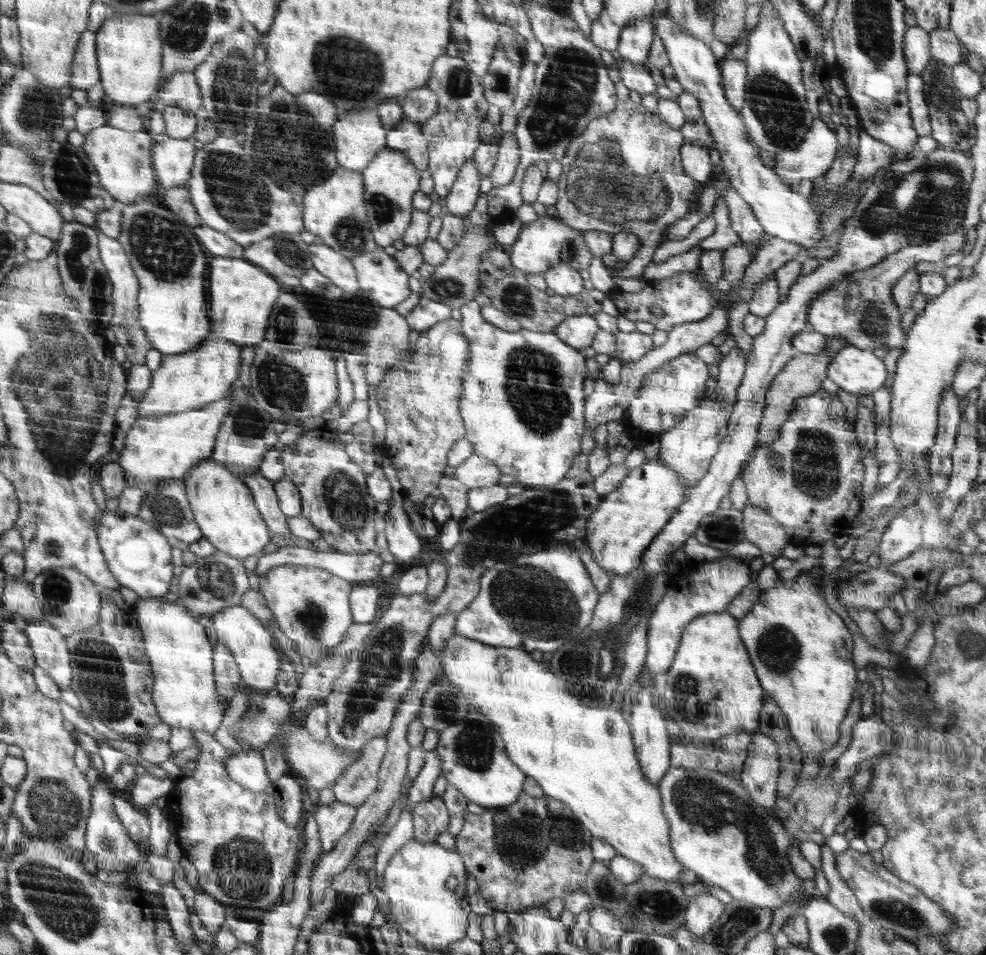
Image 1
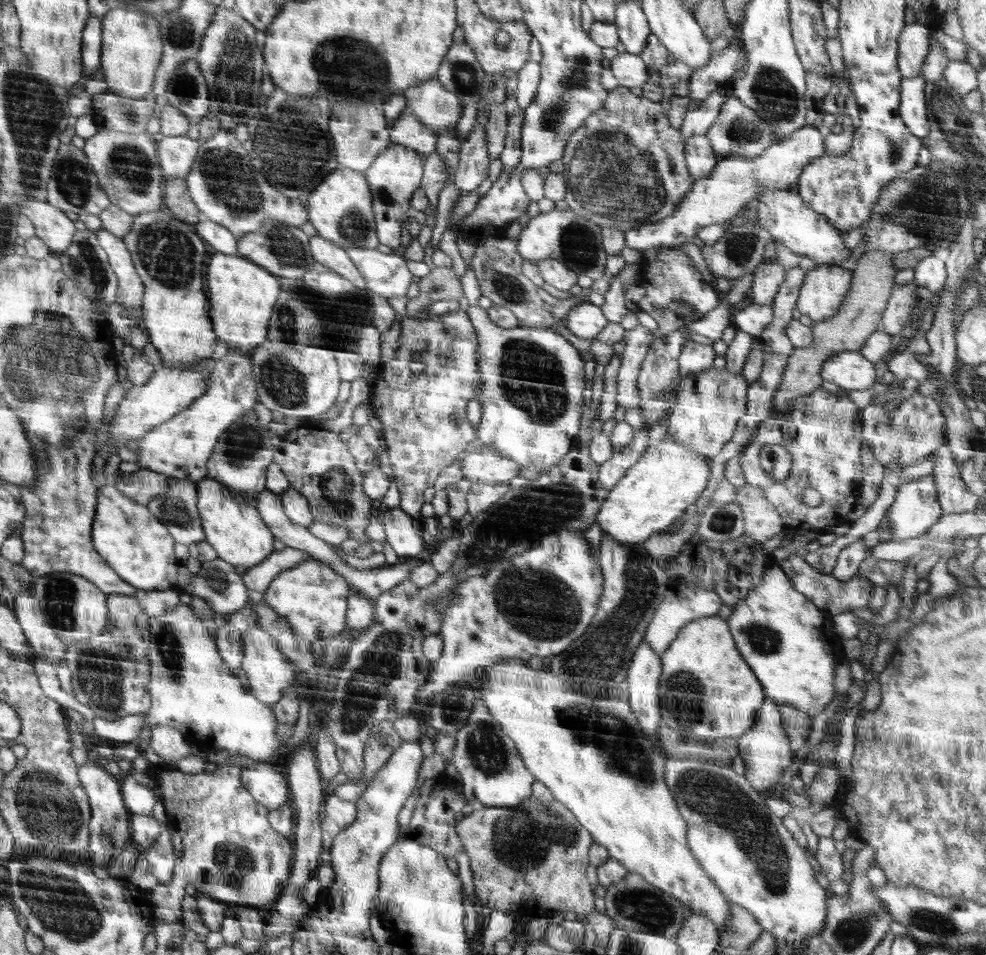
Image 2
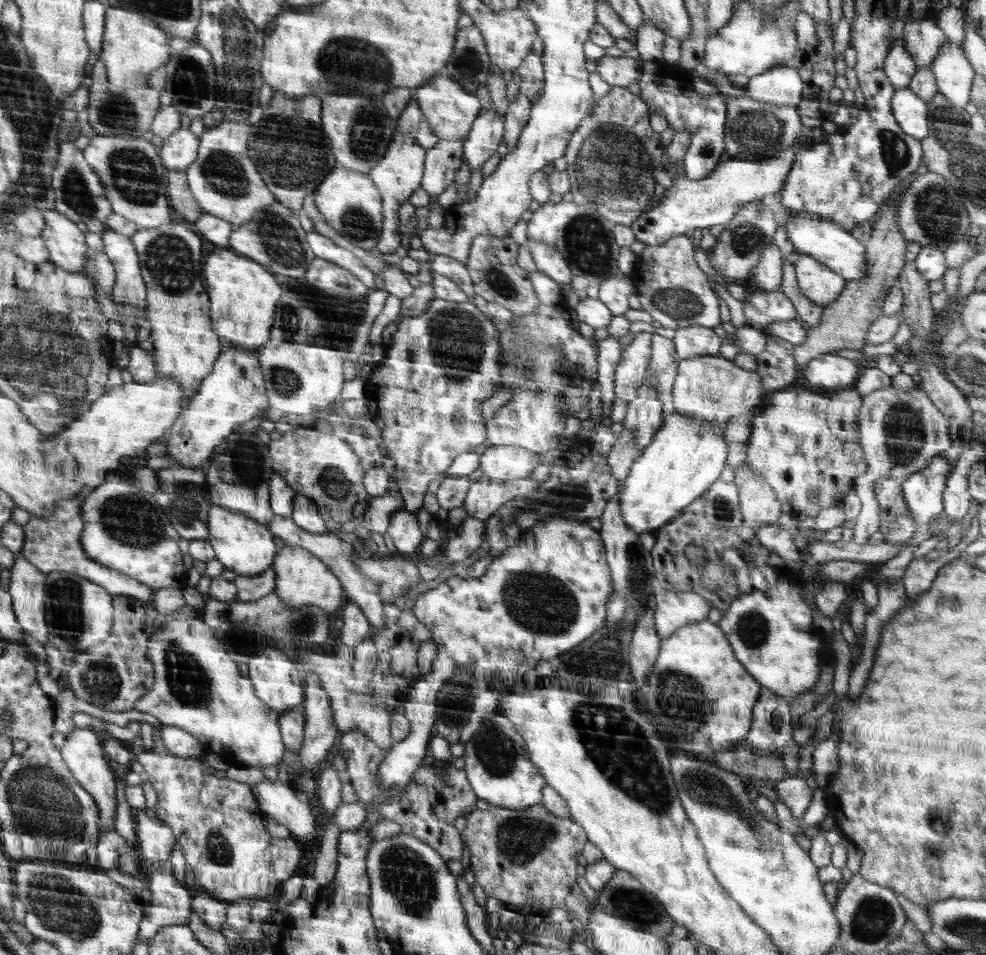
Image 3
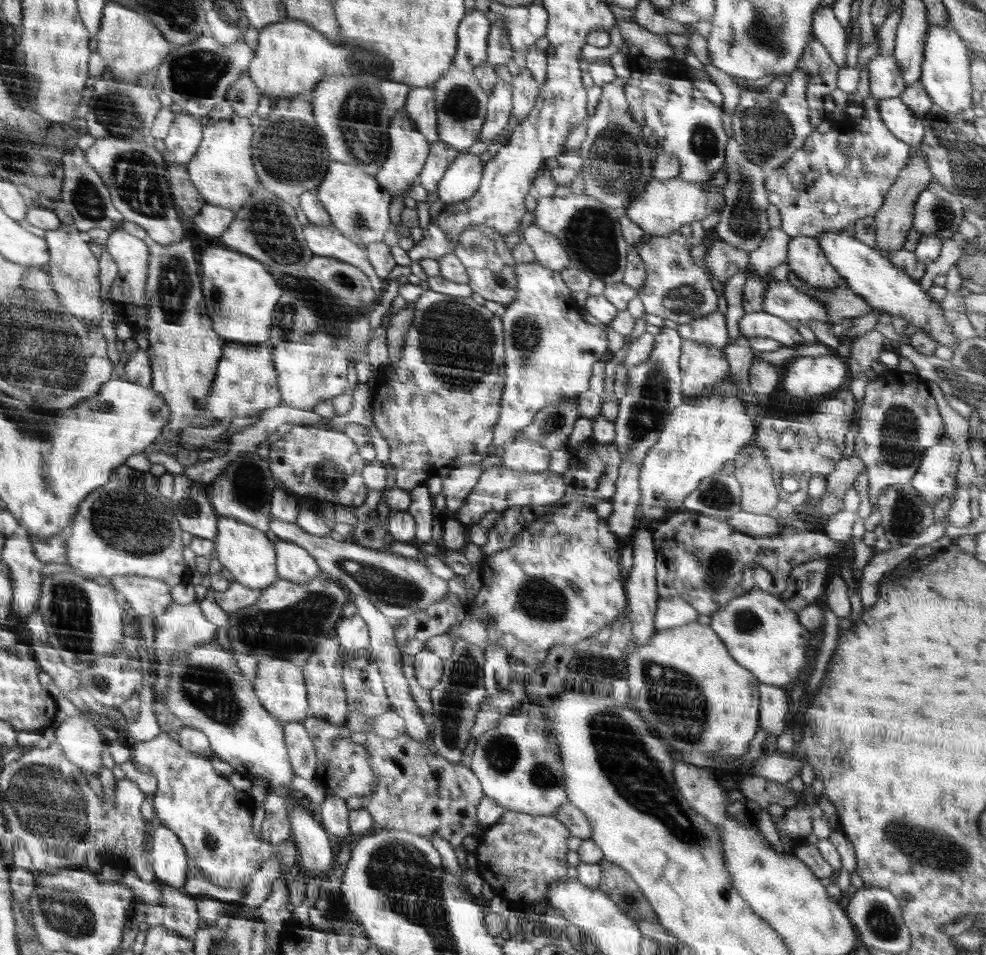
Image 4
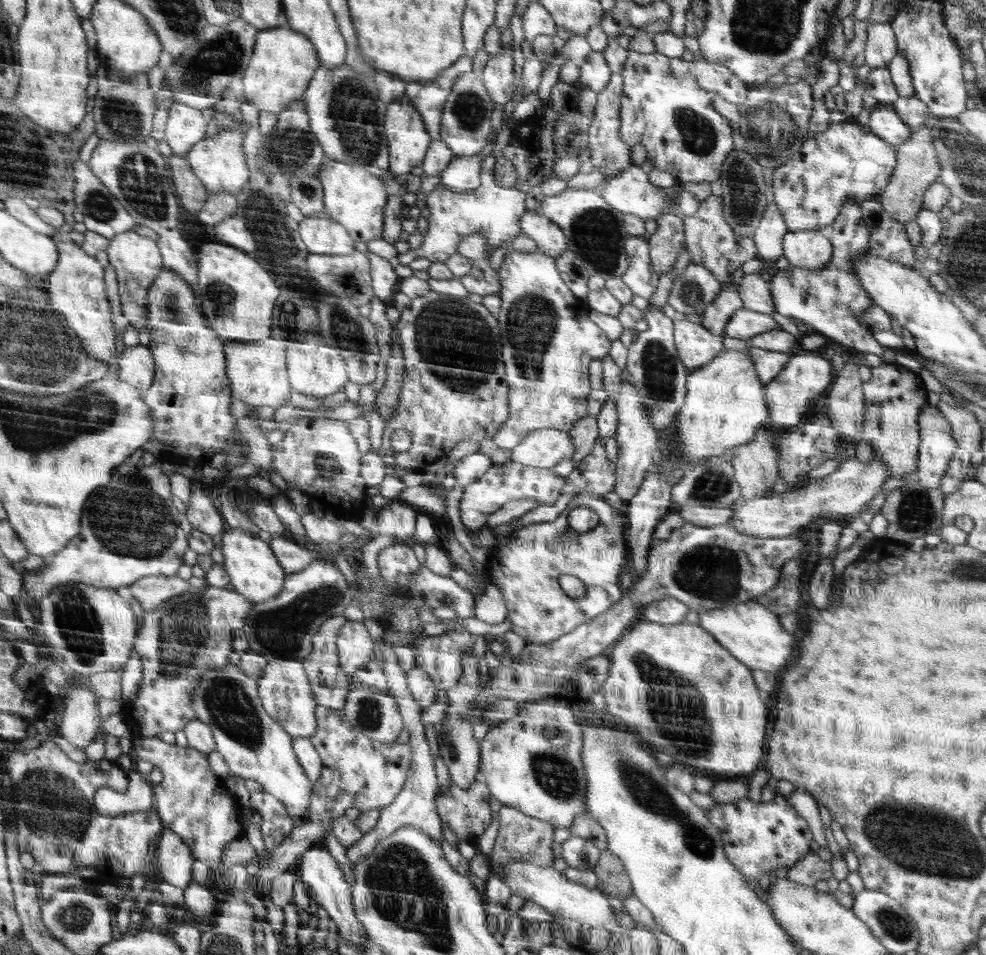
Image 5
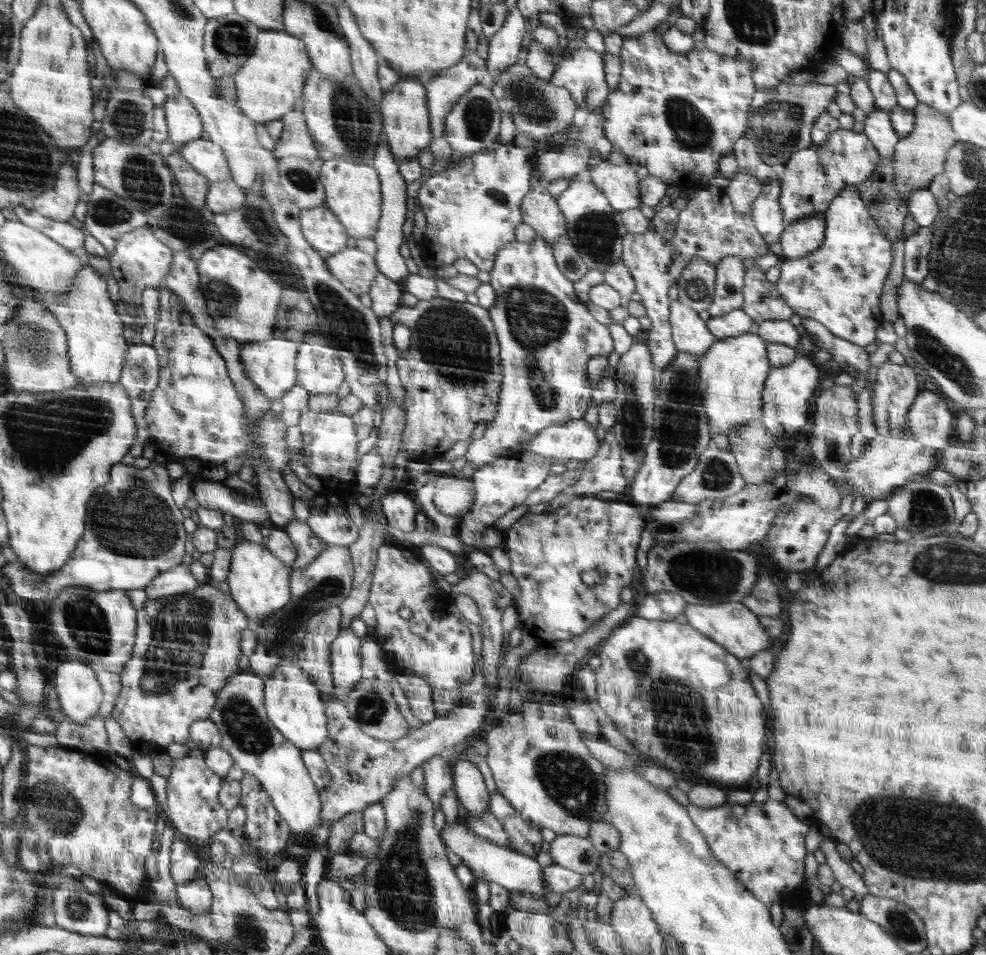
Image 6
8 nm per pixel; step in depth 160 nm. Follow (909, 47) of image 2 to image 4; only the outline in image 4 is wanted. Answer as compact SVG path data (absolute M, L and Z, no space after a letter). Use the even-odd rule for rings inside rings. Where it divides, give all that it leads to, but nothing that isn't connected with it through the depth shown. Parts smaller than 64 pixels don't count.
M894 54L888 56L876 55L867 64L870 72L869 96L880 99L899 97L907 85L902 77L900 63L896 61Z

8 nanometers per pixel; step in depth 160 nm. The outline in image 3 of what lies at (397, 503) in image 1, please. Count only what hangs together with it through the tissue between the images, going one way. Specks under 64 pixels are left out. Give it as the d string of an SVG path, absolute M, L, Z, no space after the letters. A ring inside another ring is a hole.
M404 510L392 513L387 533L392 537L400 554L416 552L426 539L420 531L417 516Z

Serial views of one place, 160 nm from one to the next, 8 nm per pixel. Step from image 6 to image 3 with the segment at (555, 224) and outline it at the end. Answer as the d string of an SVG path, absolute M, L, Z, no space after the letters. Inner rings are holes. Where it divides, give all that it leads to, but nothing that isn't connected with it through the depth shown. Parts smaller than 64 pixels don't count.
M528 239L526 243L535 265L542 274L549 275L554 282L570 285L573 282L573 271L561 251L553 246Z

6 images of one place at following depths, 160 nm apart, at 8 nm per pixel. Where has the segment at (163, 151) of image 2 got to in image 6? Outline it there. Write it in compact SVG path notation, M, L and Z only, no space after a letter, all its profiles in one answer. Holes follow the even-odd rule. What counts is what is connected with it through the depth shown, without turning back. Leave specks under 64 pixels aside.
M182 93L170 95L163 104L169 141L177 150L202 136L202 119L197 107Z

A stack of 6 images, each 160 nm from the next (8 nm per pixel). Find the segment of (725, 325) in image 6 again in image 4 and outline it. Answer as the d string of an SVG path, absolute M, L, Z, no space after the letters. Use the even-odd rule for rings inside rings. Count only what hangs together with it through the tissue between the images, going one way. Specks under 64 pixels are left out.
M764 311L745 312L737 325L739 334L747 338L752 336L773 338L788 347L800 346L804 342L802 335L796 329L796 324Z

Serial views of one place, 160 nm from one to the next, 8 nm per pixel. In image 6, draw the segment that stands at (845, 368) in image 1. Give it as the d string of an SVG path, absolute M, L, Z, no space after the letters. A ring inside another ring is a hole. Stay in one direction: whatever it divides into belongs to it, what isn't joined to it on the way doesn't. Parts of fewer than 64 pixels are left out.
M813 356L796 357L786 366L771 368L762 389L762 416L764 428L779 442L785 434L808 430L806 421L810 397L817 396L820 382L820 370Z

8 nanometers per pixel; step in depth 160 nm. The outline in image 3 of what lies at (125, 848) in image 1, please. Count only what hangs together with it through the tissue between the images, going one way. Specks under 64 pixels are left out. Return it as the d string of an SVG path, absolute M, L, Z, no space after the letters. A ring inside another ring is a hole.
M76 727L67 734L65 743L61 748L62 758L69 764L69 770L86 791L94 795L97 806L100 808L100 821L98 826L101 830L114 830L114 819L116 818L116 785L115 772L109 766L108 758L103 752L103 746L98 739L99 734L90 728Z

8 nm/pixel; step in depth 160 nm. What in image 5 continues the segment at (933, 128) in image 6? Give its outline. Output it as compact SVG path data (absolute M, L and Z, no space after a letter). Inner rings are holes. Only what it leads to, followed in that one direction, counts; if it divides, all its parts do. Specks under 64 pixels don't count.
M930 120L914 131L911 138L900 144L896 154L896 166L888 184L881 190L879 201L888 217L894 221L906 224L914 221L918 211L923 206L923 196L926 189L939 178L941 166L938 162L934 144L932 144L932 125Z

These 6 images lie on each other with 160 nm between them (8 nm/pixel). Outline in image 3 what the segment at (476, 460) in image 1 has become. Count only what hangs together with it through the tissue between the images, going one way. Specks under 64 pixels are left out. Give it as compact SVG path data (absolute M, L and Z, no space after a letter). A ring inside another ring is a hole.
M491 445L481 452L479 467L483 475L510 481L530 477L539 464L540 454L537 452L519 446Z

